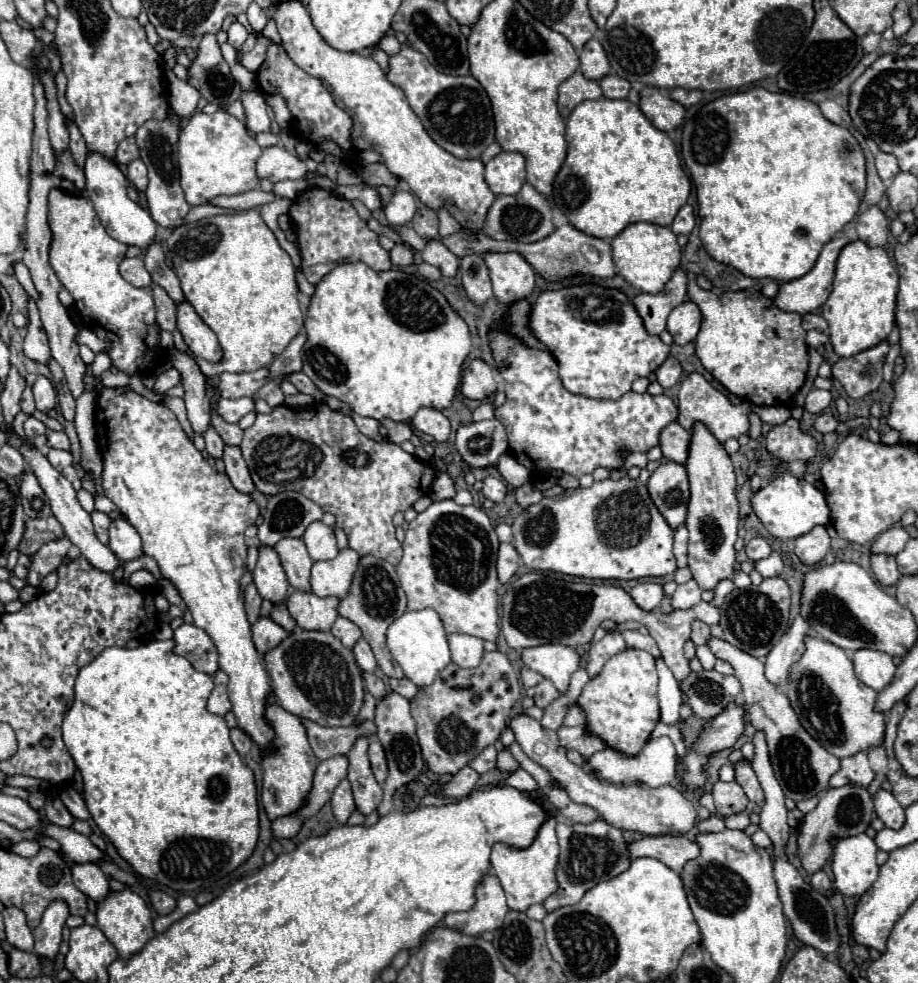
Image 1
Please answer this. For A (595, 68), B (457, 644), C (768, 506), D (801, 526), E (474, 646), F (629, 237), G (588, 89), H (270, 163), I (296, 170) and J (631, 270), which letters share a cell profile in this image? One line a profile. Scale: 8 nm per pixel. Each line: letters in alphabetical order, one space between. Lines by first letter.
A
B E
C D
F J
G
H I

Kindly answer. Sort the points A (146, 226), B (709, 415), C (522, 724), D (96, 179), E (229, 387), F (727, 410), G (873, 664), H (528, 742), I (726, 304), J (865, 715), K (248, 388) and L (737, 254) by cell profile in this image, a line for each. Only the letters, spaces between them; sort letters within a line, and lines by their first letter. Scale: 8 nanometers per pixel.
A D
B F
C H
E K
G
I
J
L

